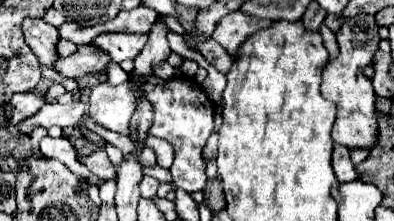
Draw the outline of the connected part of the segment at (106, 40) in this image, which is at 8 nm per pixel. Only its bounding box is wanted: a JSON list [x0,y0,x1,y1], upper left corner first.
[92,32,146,62]

